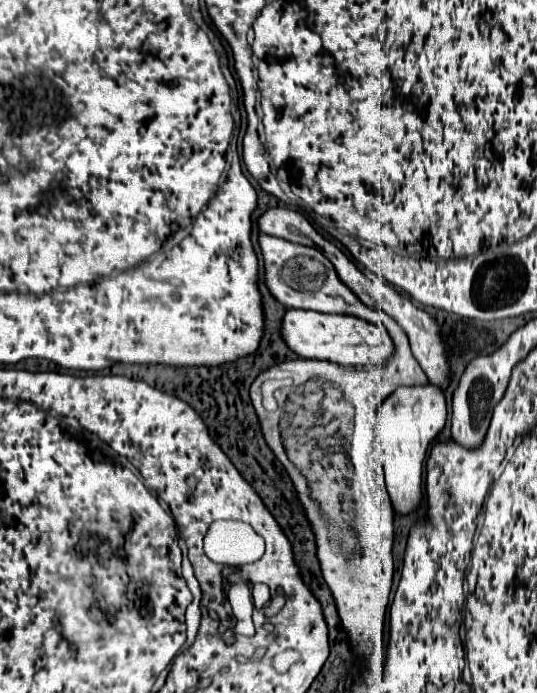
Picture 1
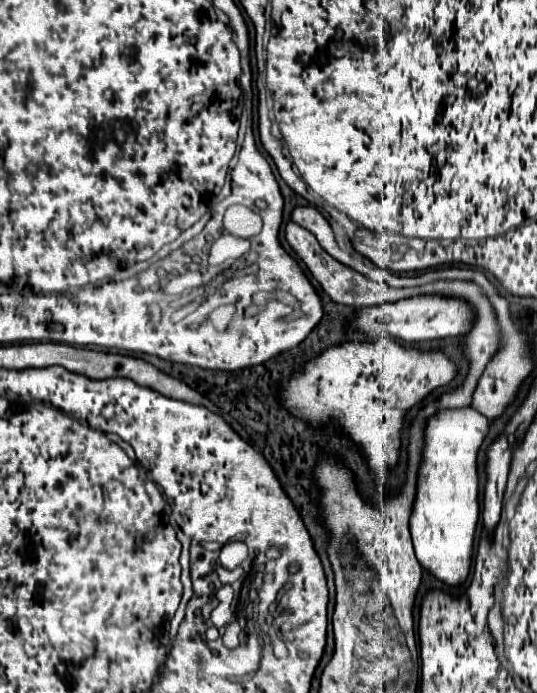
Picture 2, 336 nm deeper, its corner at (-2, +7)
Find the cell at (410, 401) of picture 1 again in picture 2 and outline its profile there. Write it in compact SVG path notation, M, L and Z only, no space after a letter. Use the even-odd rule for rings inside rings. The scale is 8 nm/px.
M470 407L438 409L432 417L428 417L424 427L426 445L422 449L422 463L418 467L416 497L414 497L412 515L410 515L410 535L412 535L414 551L420 565L448 585L460 585L470 571L474 533L476 533L476 523L480 517L476 453L486 433L488 433L488 419Z

